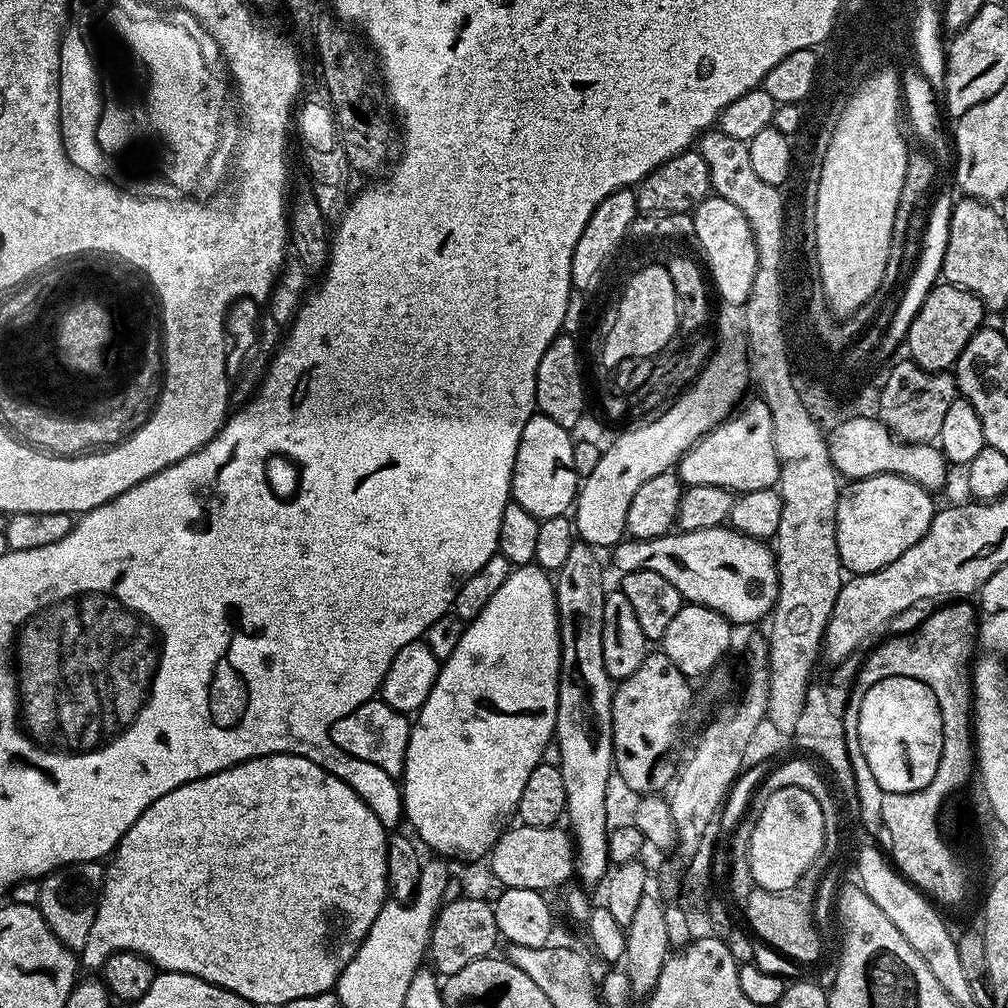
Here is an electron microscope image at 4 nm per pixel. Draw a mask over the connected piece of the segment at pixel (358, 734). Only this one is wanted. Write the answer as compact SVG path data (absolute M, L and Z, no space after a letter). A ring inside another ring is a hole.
M373 698L358 706L358 710L346 714L346 718L338 718L330 731L333 742L346 750L346 754L362 758L362 762L370 762L391 776L403 777L406 748L412 733L412 724L405 713L386 706L382 699Z

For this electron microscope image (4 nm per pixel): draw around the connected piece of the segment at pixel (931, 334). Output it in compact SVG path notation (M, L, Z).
M939 283L927 294L906 335L904 344L909 359L928 372L951 369L966 342L983 325L984 316L986 309L979 296L952 284Z

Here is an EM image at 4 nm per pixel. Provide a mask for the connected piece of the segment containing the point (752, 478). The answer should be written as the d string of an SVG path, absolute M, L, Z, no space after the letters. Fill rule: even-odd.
M764 399L750 400L719 426L710 429L680 459L678 475L685 485L722 486L737 494L779 485L780 458L775 450L770 408Z

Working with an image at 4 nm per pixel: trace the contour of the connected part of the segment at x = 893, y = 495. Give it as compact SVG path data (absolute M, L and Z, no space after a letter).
M892 472L854 480L847 486L837 502L836 541L840 563L852 574L877 572L894 562L898 554L906 554L926 534L938 511L929 489Z

